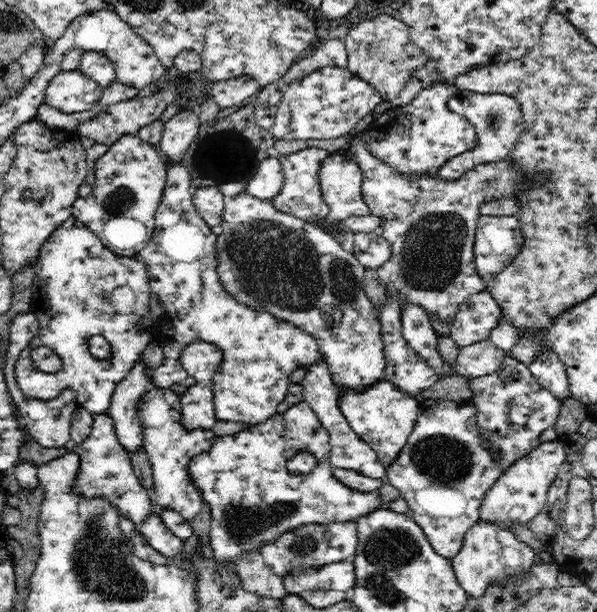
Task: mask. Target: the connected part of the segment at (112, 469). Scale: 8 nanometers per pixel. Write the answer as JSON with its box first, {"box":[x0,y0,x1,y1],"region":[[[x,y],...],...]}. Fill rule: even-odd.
{"box":[73,413,151,527],"region":[[[107,413],[93,414],[93,425],[89,437],[81,444],[76,444],[73,449],[80,457],[81,473],[74,483],[74,491],[78,495],[99,496],[105,495],[115,507],[121,517],[130,519],[135,527],[141,527],[145,517],[151,512],[151,497],[147,488],[139,481],[135,475],[130,454],[118,440],[113,425],[113,418]]]}

